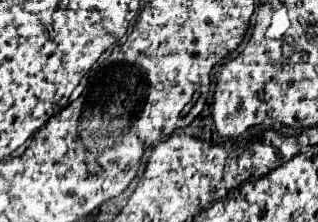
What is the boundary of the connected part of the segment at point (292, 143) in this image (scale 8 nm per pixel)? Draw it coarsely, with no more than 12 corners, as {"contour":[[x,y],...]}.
{"contour":[[284,137],[279,148],[281,155],[291,159],[300,149],[298,137]]}

